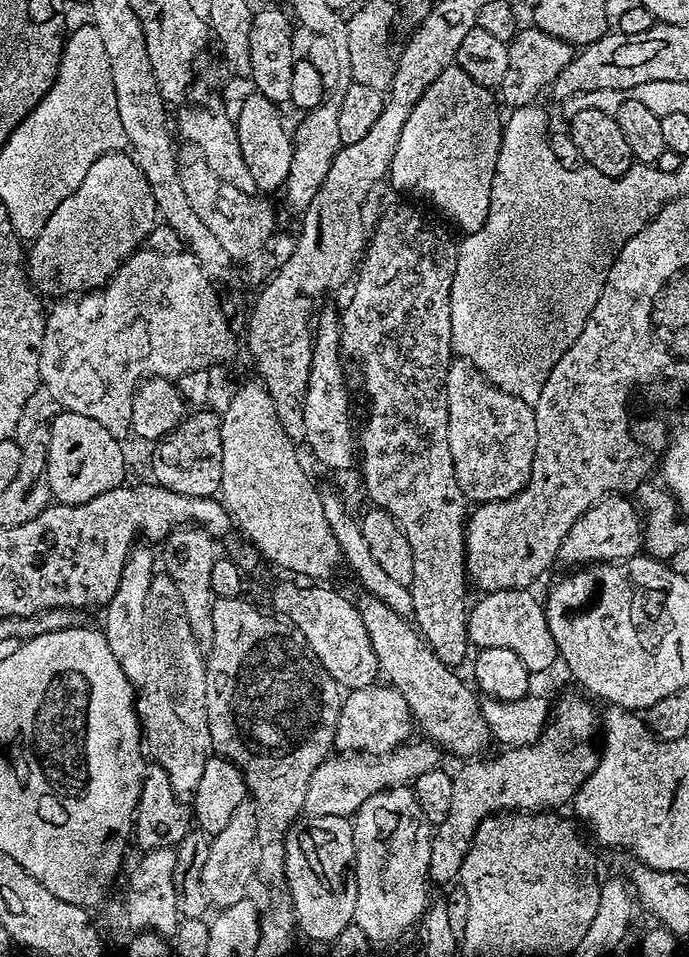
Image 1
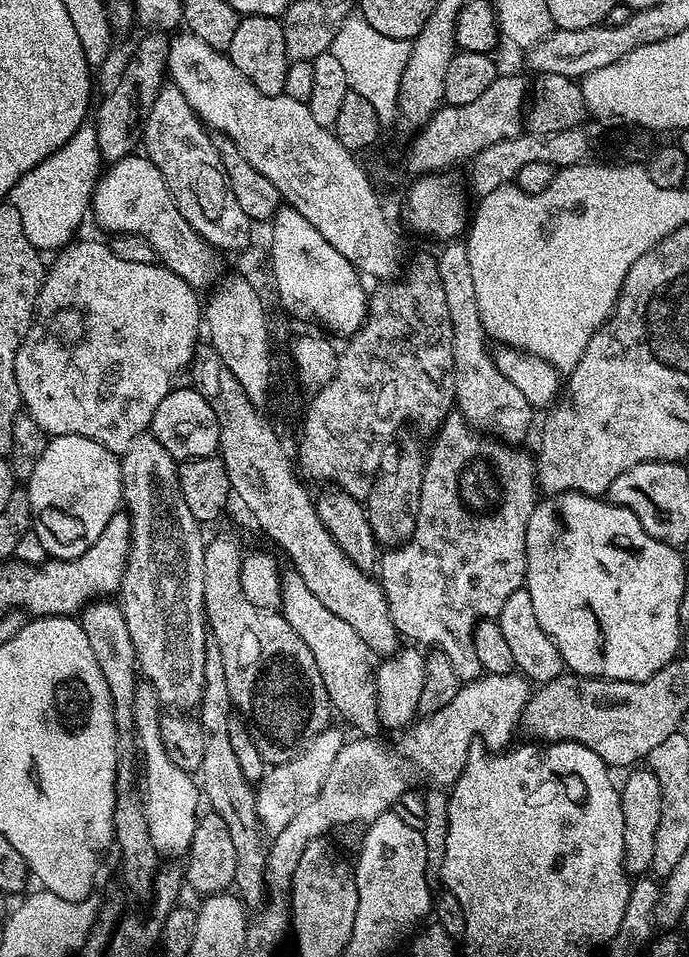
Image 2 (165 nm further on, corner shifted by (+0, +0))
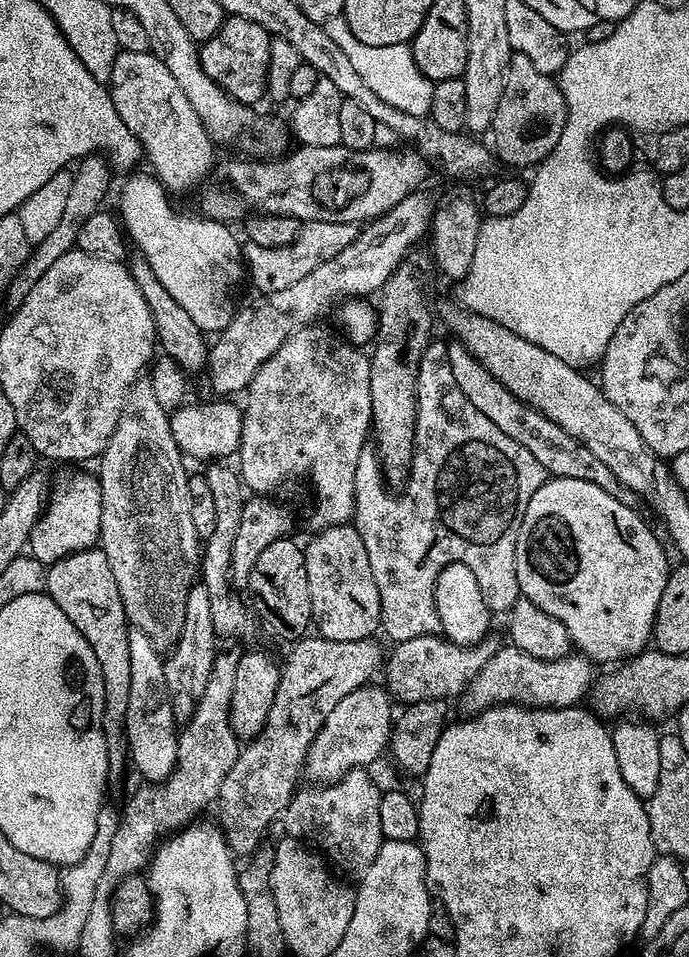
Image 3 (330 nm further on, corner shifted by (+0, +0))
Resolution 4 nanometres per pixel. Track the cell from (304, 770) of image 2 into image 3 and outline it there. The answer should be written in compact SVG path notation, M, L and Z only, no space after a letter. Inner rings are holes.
M369 682L364 685L363 688L354 690L350 694L346 694L346 698L342 698L342 702L338 702L338 706L334 706L334 710L330 710L330 714L326 714L326 722L322 722L322 728L318 730L318 734L314 738L314 742L310 746L308 751L308 757L304 763L303 775L305 777L312 779L309 781L319 782L320 784L331 784L334 780L342 779L350 770L355 768L363 768L365 766L372 766L372 763L379 758L380 755L385 755L386 749L389 747L390 741L392 739L392 725L394 723L394 711L392 712L392 704L394 705L393 697L390 695L387 687L381 686L380 688L376 685L376 682Z

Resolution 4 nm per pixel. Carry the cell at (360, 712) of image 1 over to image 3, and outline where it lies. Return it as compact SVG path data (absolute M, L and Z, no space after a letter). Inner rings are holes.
M440 634L399 641L393 647L396 649L393 652L389 651L386 656L386 687L397 701L404 700L405 705L423 700L448 700L459 697L468 687L468 683L476 677L478 670L482 670L482 666L490 662L497 647L497 641L492 641L492 638L466 645L445 640Z

